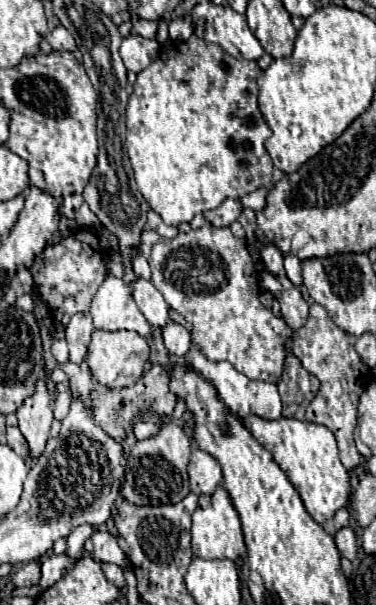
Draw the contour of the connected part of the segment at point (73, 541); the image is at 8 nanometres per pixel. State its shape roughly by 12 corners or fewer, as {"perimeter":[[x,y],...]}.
{"perimeter":[[83,524],[67,536],[67,556],[79,560],[93,526]]}

